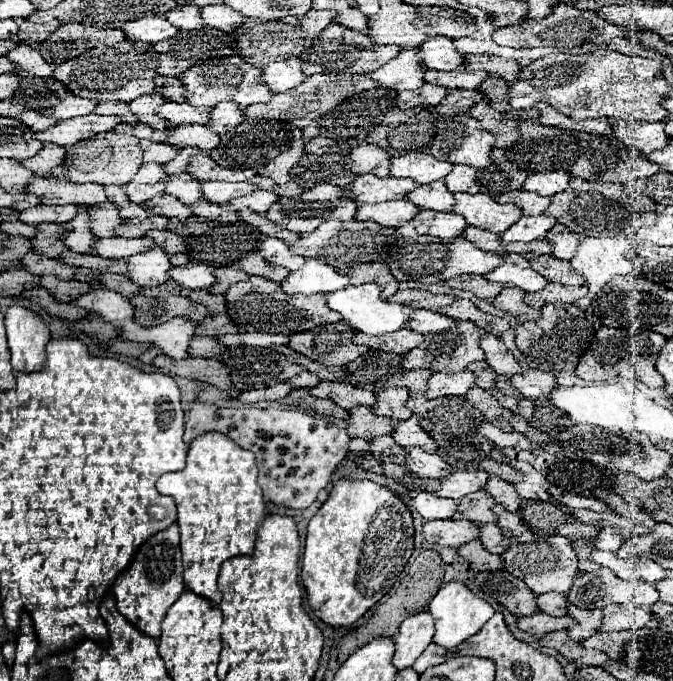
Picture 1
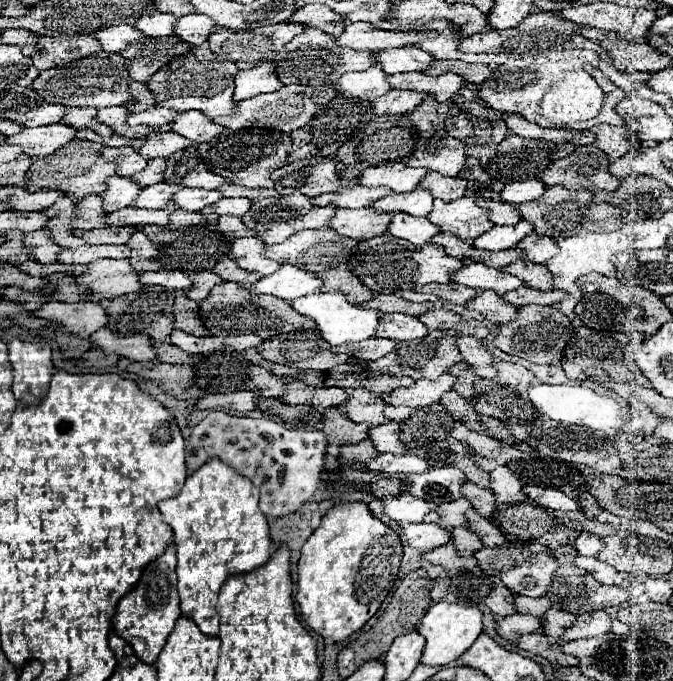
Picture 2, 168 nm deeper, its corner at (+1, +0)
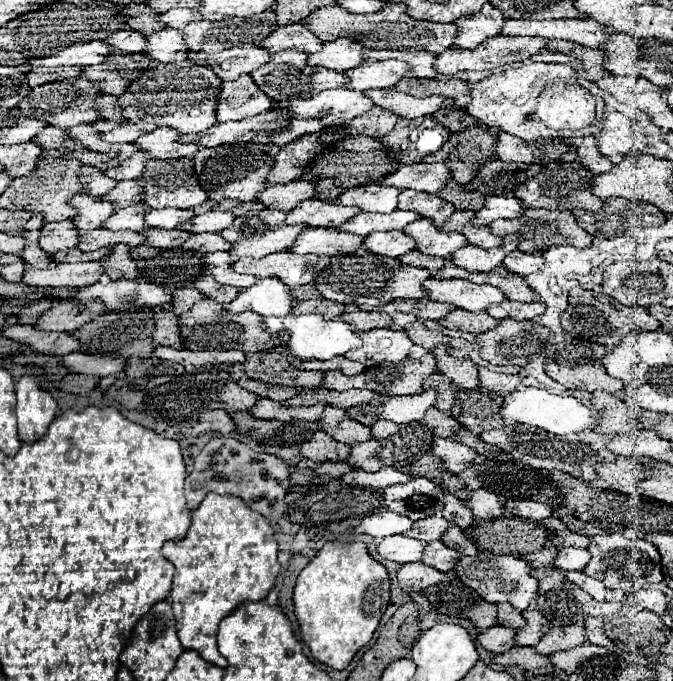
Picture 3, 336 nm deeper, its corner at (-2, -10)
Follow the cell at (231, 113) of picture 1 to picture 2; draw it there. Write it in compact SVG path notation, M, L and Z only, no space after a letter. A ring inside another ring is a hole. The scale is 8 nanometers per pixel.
M189 110L189 112L181 112L171 122L171 130L189 140L195 140L195 142L209 142L211 138L221 134L221 130L225 130L225 126L213 122L207 114Z

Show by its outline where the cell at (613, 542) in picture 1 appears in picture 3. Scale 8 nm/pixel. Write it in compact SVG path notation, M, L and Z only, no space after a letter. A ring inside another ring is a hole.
M562 548L556 556L552 566L558 570L582 570L590 562L588 550L582 548Z

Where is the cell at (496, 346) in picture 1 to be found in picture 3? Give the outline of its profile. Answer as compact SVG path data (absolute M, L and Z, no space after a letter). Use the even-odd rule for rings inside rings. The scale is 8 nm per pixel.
M436 346L430 354L436 358L438 372L442 372L452 384L456 384L460 388L466 388L466 390L472 390L472 388L480 386L478 368L476 368L476 364L472 360L454 358L454 356L446 354L444 346Z

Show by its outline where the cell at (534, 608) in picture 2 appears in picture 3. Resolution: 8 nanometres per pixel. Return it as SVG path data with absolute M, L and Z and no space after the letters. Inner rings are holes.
M498 604L498 624L516 630L516 628L522 628L526 624L526 620L510 604Z

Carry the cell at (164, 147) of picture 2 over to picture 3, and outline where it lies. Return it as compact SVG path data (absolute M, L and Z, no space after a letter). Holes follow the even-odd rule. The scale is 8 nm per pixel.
M136 152L134 156L130 156L128 160L122 160L120 166L116 168L108 168L106 176L114 178L114 180L136 180L142 176L146 162L150 162L146 152Z

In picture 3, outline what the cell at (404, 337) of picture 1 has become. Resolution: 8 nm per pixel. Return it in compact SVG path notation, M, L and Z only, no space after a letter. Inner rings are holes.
M338 356L338 358L332 358L332 360L306 360L306 362L300 362L298 364L300 370L320 370L320 372L328 372L328 370L338 370L342 374L360 374L362 372L362 364L360 362L352 362L344 356Z

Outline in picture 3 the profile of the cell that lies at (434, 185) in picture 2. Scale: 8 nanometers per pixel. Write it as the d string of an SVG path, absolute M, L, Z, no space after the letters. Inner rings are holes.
M402 190L398 200L398 210L412 210L418 212L422 218L434 220L436 226L442 226L446 218L454 212L454 206L440 200L436 194L424 194L416 190Z

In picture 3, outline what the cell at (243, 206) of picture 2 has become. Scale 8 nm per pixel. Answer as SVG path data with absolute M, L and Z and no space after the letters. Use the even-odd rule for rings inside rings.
M212 210L212 212L206 212L206 214L194 216L184 224L178 224L178 230L186 230L186 232L192 232L192 234L198 234L198 232L222 232L224 228L228 228L232 224L232 220L234 220L232 212Z

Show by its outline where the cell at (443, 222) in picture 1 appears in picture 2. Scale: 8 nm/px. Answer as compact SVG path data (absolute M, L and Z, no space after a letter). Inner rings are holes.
M397 214L389 224L389 234L397 238L405 238L415 246L425 246L437 236L441 230L429 222L429 218L415 218L411 214Z

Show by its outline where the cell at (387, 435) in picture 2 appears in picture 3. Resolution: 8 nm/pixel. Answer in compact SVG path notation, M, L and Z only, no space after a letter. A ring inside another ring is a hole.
M376 440L354 444L350 456L346 458L346 464L350 464L352 468L360 468L364 472L376 472L378 468L382 468L382 462L376 458L378 450L380 444Z

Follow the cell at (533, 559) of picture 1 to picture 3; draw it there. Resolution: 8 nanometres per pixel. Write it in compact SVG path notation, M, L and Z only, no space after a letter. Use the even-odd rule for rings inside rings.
M480 552L476 556L460 556L452 572L458 576L462 584L478 592L480 598L494 602L494 604L508 602L522 612L536 598L538 582L530 576L530 566L524 560L514 558L514 556L496 556L492 552Z

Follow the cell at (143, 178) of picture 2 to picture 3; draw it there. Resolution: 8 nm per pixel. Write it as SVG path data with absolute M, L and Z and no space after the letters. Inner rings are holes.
M130 180L130 182L118 182L110 192L106 192L104 196L100 196L98 200L112 202L116 208L126 208L130 204L140 202L140 198L142 198L142 194L140 194L138 182Z

